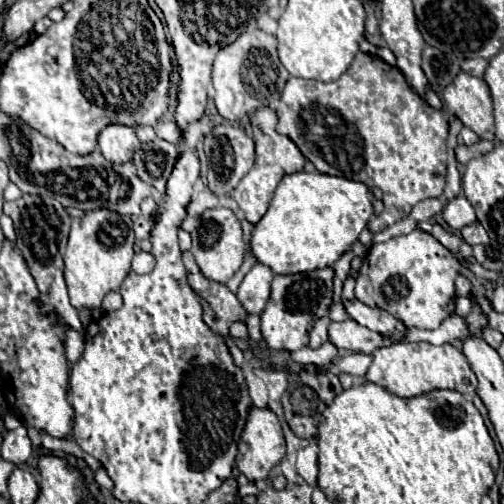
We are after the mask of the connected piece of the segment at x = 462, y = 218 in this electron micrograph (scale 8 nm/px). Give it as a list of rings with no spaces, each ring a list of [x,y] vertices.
[[[457,195],[455,199],[451,199],[445,205],[443,219],[447,221],[447,225],[451,229],[463,229],[465,225],[469,225],[475,219],[475,213],[473,213],[471,203],[465,199],[465,195]]]

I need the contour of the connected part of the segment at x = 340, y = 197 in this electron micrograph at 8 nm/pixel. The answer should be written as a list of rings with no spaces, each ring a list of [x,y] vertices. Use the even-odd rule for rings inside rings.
[[[297,171],[277,185],[269,209],[253,225],[251,253],[273,273],[291,275],[331,267],[357,241],[373,215],[371,191],[357,181]]]

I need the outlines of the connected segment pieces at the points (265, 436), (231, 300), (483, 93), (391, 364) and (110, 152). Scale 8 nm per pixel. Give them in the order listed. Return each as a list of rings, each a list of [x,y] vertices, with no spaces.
[[[251,407],[243,435],[239,439],[239,453],[237,453],[237,467],[239,471],[249,479],[249,481],[259,481],[259,479],[267,479],[269,471],[283,459],[285,455],[285,437],[283,437],[283,429],[279,425],[277,415],[271,409],[259,409],[259,407]]]
[[[189,273],[187,283],[199,295],[203,307],[203,321],[213,329],[215,335],[227,339],[229,325],[233,321],[243,321],[247,317],[245,309],[225,285],[205,279],[201,273]]]
[[[461,71],[453,83],[445,87],[443,101],[445,107],[481,139],[495,137],[491,93],[483,79]]]
[[[395,343],[379,347],[373,353],[371,367],[367,369],[365,381],[385,387],[397,397],[417,397],[433,389],[455,389],[463,395],[473,395],[477,389],[477,377],[471,371],[467,357],[453,345],[431,345],[431,343]]]
[[[107,125],[99,133],[99,151],[111,163],[127,163],[141,147],[135,131],[127,125]]]

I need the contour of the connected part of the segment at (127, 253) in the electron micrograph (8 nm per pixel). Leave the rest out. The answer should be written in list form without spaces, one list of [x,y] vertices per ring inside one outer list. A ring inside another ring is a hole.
[[[85,211],[81,217],[71,219],[69,243],[65,251],[65,281],[69,287],[69,297],[73,307],[99,309],[103,297],[109,291],[117,291],[131,271],[133,259],[133,223],[131,217],[119,215],[115,211]]]

